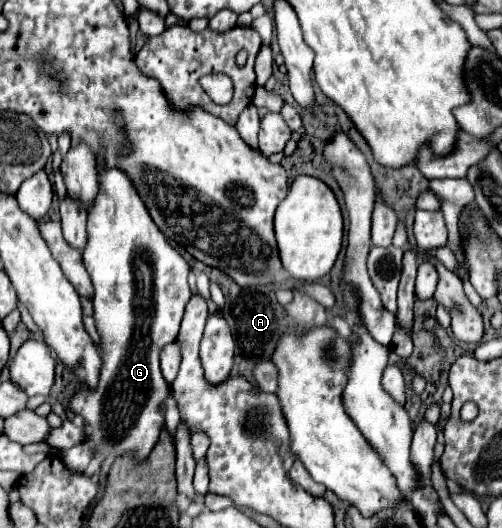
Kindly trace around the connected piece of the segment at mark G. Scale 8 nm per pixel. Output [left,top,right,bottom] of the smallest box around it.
[70,150,192,472]

